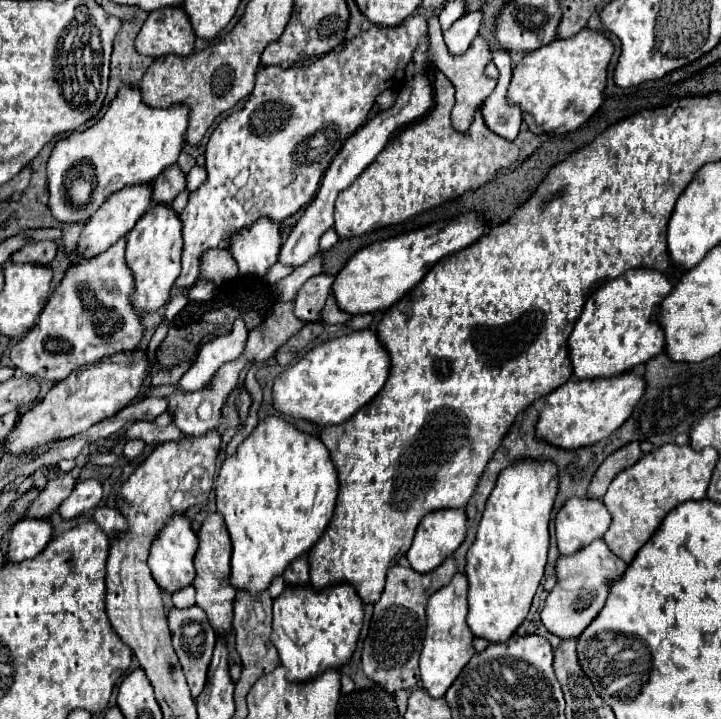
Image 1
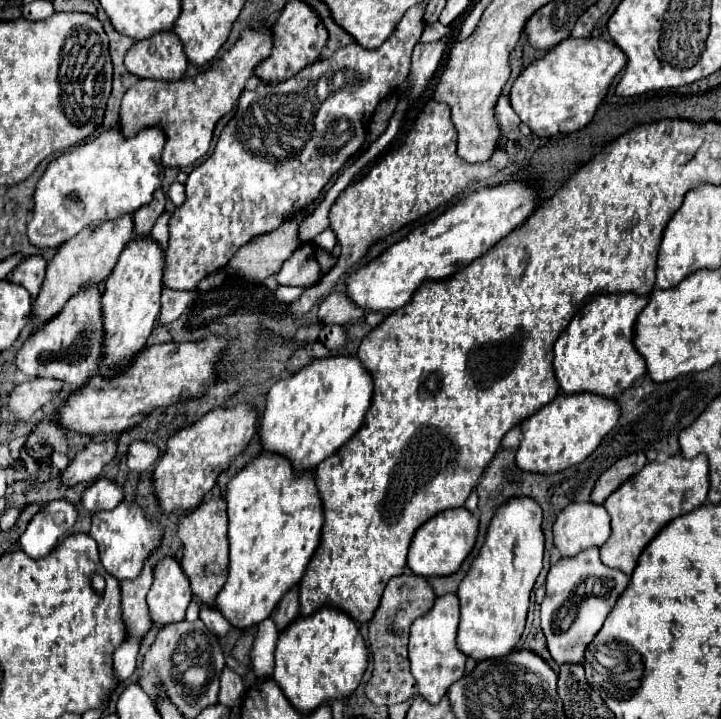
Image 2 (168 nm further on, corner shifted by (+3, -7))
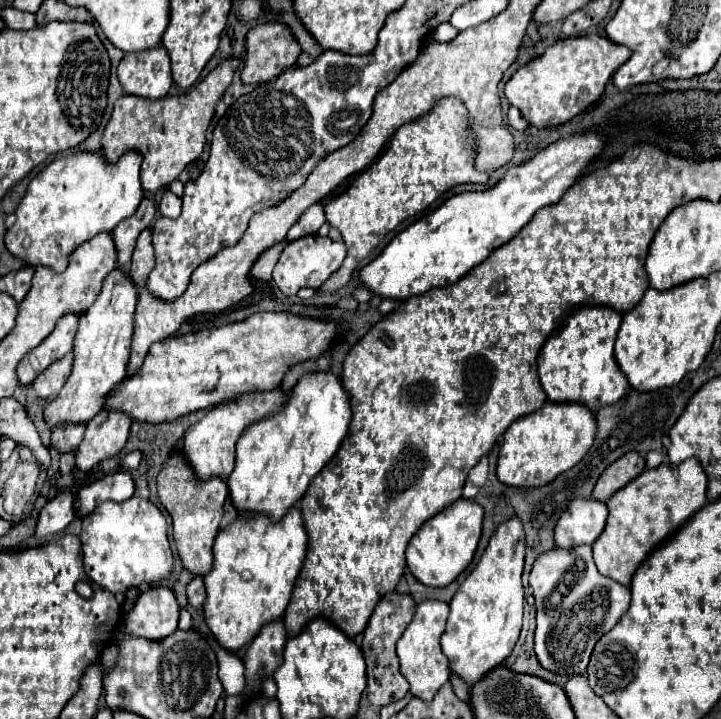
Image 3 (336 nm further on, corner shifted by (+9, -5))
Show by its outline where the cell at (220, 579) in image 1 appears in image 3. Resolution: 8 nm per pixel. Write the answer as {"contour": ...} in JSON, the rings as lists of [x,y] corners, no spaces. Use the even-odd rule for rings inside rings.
{"contour":[[[176,453],[166,461],[162,473],[158,475],[158,495],[172,517],[172,537],[176,541],[178,557],[184,569],[190,571],[194,577],[208,575],[214,563],[212,543],[220,527],[222,505],[228,497],[226,483],[222,479],[208,479],[208,483],[198,485],[192,469],[186,465],[182,455]]]}

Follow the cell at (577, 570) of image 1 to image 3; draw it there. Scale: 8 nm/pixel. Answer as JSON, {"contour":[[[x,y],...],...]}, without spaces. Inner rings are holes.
{"contour":[[[582,545],[576,549],[550,549],[542,553],[530,573],[530,585],[534,589],[536,599],[536,641],[534,651],[540,661],[540,665],[552,673],[570,677],[570,675],[582,675],[586,673],[590,653],[596,645],[596,641],[608,633],[618,619],[626,613],[630,605],[630,589],[612,581],[610,577],[604,577],[598,573],[594,561],[592,561],[592,547]]]}

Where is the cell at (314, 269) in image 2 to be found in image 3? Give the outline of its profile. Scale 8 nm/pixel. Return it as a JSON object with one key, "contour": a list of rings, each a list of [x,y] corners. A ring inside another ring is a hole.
{"contour":[[[306,235],[300,237],[284,247],[280,253],[280,259],[274,267],[272,279],[280,287],[284,295],[296,295],[302,287],[320,287],[344,261],[346,257],[346,247],[340,241],[332,241],[328,237],[318,237],[318,235]]]}

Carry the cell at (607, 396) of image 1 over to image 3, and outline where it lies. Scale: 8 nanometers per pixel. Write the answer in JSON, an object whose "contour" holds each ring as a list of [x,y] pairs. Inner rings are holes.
{"contour":[[[546,401],[536,413],[520,417],[504,433],[496,469],[500,481],[516,487],[538,487],[550,483],[556,475],[574,467],[588,453],[596,435],[596,425],[596,415],[580,403]]]}

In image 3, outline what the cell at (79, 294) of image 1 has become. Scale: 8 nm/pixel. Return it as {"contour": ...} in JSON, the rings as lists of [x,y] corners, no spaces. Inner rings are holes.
{"contour":[[[74,311],[66,313],[64,317],[58,319],[54,331],[42,343],[24,355],[24,359],[18,363],[18,381],[22,385],[30,385],[36,379],[36,375],[40,375],[54,361],[70,353],[78,321],[80,321],[78,313]]]}

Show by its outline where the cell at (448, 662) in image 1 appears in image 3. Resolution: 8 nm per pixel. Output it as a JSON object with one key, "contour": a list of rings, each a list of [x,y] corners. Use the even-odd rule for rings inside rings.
{"contour":[[[422,601],[416,607],[412,623],[406,627],[404,635],[398,639],[396,653],[400,657],[400,669],[410,683],[410,693],[422,701],[432,701],[438,689],[450,679],[448,657],[440,649],[440,637],[446,627],[450,607],[444,601]]]}

